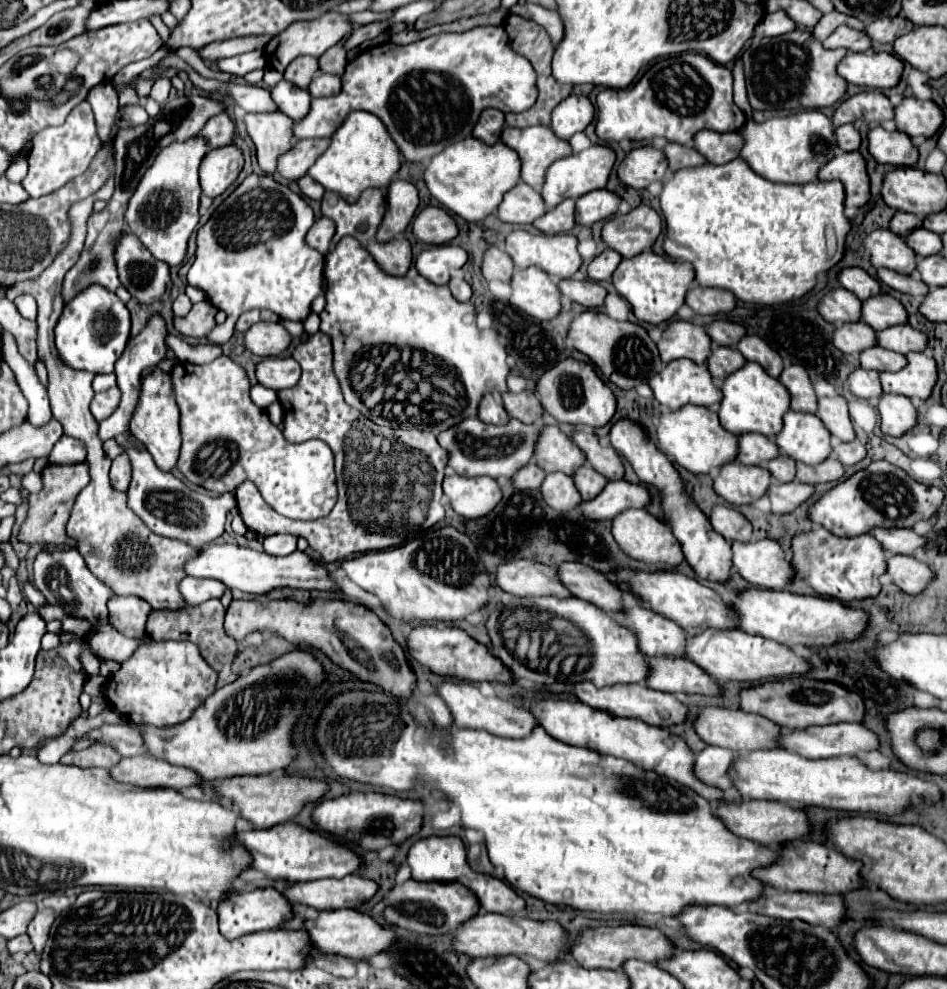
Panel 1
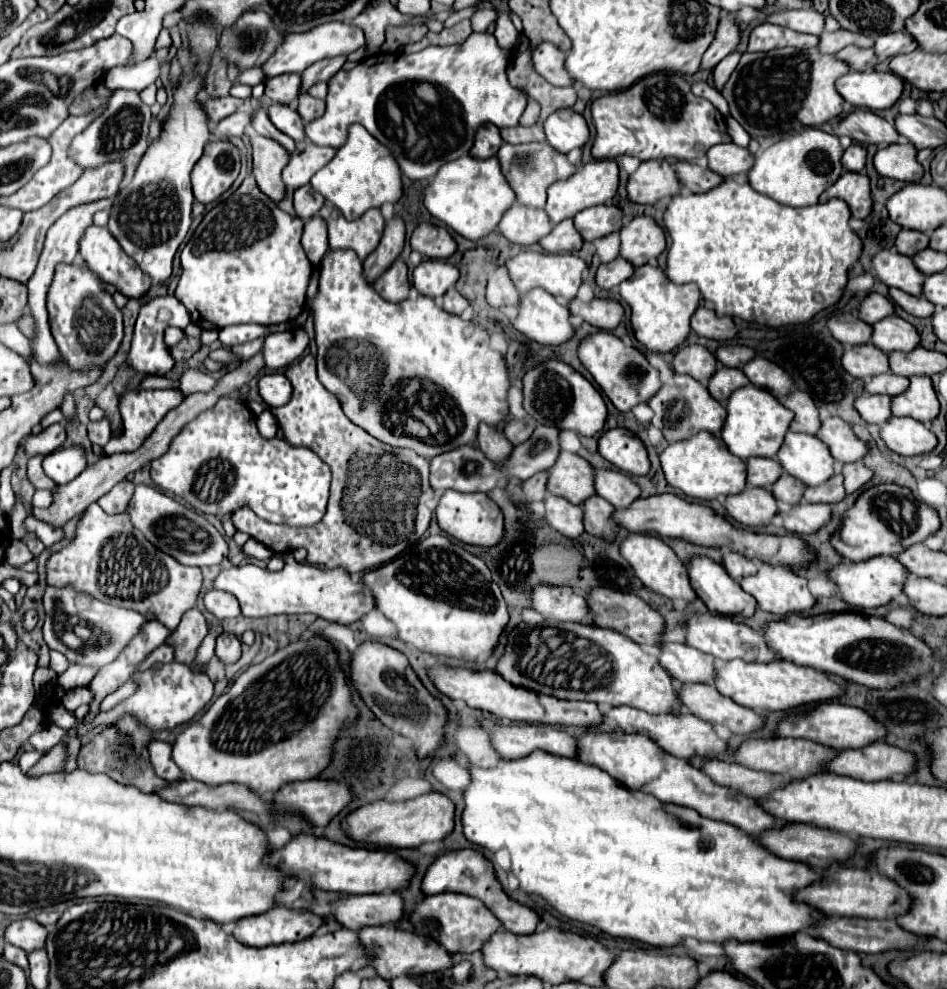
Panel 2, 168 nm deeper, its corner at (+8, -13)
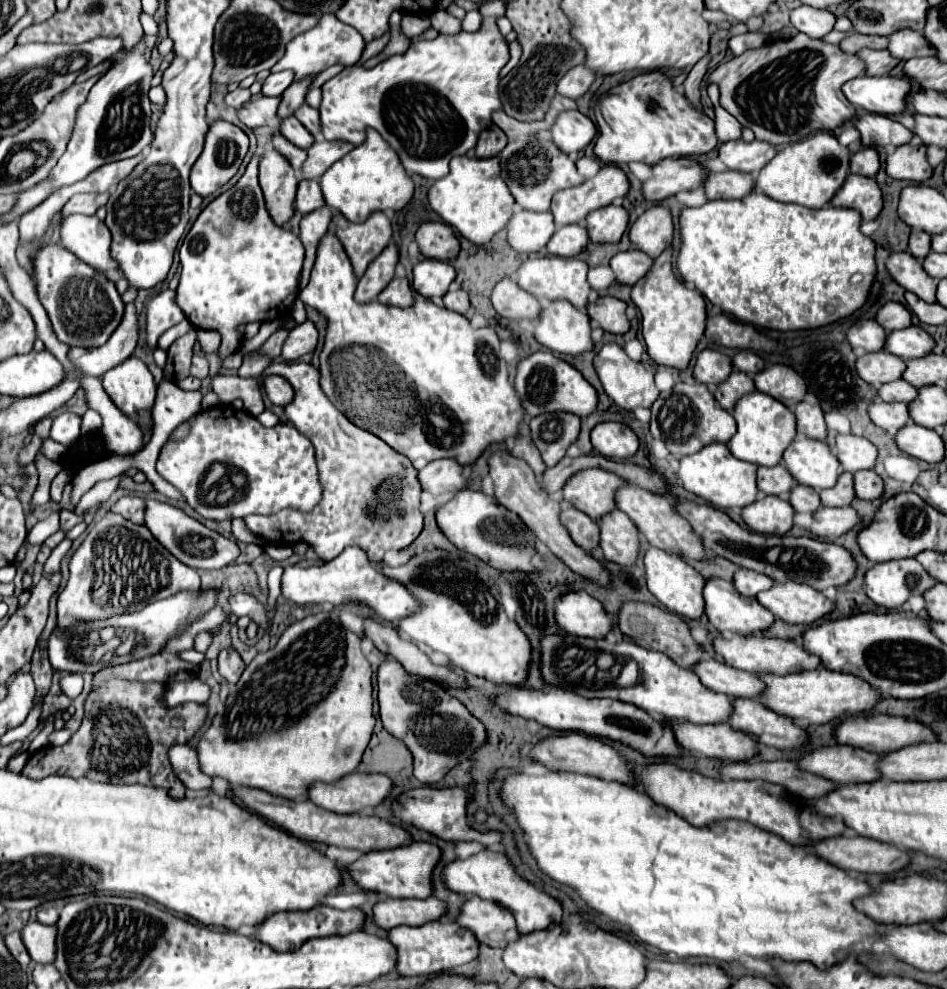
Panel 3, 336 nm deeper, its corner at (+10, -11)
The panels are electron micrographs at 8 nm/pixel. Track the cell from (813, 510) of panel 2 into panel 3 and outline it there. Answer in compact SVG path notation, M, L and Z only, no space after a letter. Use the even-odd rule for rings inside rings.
M822 508L820 512L814 514L814 526L810 528L816 536L822 538L838 538L854 528L862 526L862 516L852 508Z

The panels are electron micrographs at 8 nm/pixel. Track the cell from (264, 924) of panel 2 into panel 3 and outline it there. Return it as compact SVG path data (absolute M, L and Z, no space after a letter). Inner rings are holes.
M318 906L308 912L278 912L266 918L266 922L260 924L260 928L254 928L254 938L272 946L274 950L290 952L290 950L298 950L306 940L312 940L312 938L344 936L348 932L362 930L364 920L366 920L366 914L362 910L336 910L330 906Z

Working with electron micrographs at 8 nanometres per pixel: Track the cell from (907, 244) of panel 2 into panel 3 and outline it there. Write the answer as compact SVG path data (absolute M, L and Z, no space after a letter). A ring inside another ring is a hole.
M912 230L912 234L910 234L910 252L912 252L912 256L924 260L930 252L930 234L920 232L920 230Z

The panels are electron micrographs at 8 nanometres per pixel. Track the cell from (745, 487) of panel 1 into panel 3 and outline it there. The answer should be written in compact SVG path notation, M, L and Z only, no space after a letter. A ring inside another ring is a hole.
M760 496L754 504L742 508L742 518L758 534L788 534L794 526L794 508L784 498Z

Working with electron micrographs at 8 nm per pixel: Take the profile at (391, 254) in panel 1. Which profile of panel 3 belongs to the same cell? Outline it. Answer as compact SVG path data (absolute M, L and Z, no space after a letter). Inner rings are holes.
M394 278L386 290L378 296L380 304L398 306L398 308L410 308L414 304L414 296L410 290L410 284L406 278Z

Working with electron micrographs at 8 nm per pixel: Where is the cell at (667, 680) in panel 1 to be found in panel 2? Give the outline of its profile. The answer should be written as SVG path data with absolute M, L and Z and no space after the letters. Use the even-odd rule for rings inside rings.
M682 684L678 686L678 700L690 714L722 724L734 734L748 734L762 726L762 718L754 710L720 696L710 684Z

